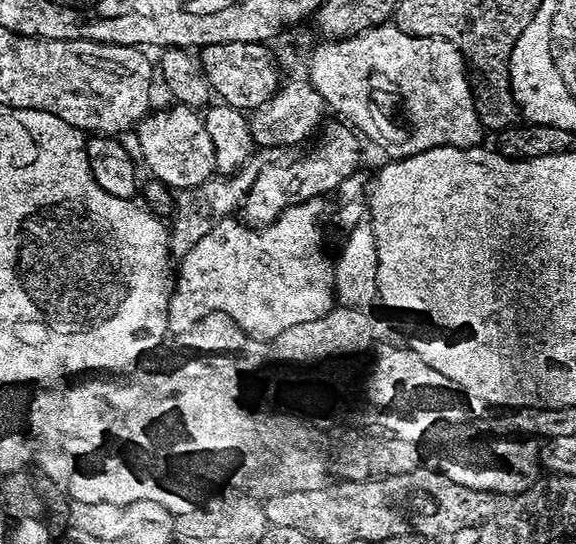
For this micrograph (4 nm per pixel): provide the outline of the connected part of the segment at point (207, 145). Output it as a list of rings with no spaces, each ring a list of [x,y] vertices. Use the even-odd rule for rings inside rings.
[[[171,105],[168,111],[144,117],[135,127],[139,151],[147,162],[151,175],[171,189],[200,187],[212,178],[215,166],[214,143],[206,132],[200,112],[194,107]],[[152,118],[152,119],[151,119]]]

